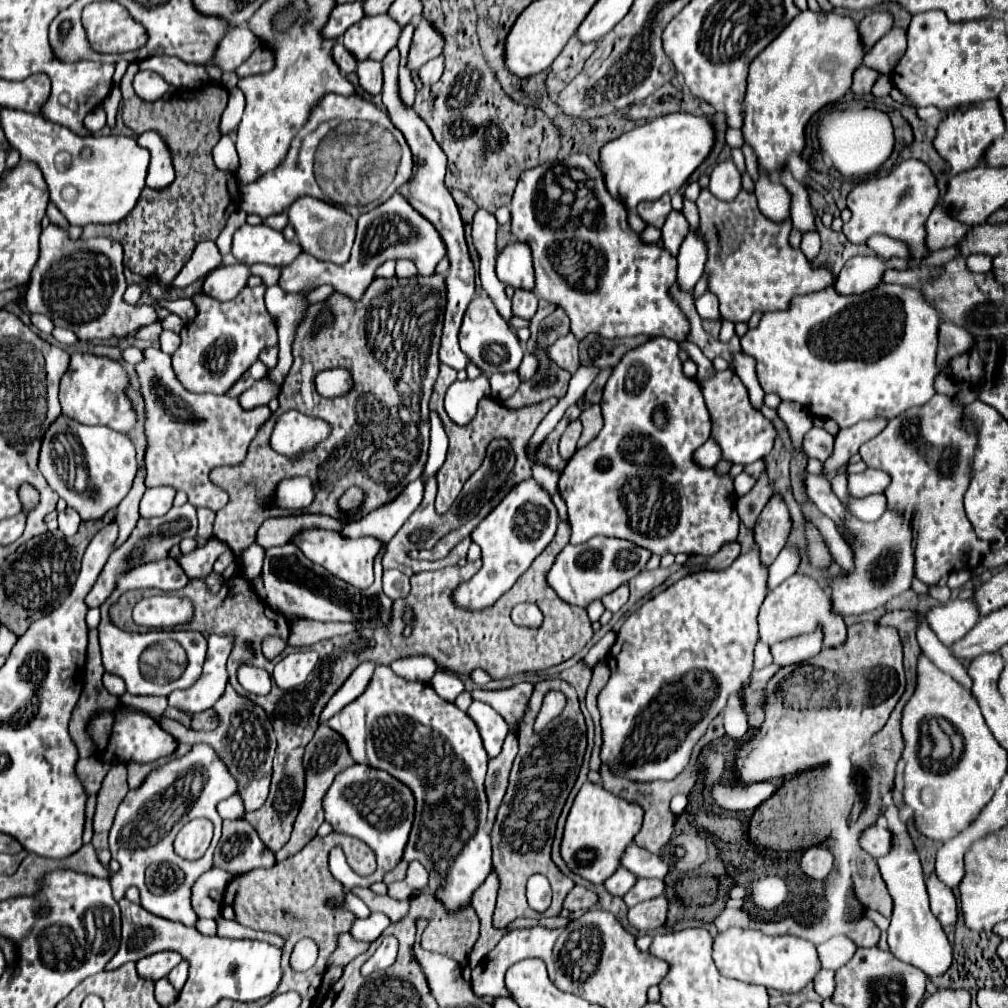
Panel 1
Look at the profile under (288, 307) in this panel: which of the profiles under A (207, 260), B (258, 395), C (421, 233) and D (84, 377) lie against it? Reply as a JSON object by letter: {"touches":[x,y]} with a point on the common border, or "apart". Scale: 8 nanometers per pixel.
{"A":"apart","B":{"touches":[272,381]},"C":{"touches":[291,292]},"D":"apart"}

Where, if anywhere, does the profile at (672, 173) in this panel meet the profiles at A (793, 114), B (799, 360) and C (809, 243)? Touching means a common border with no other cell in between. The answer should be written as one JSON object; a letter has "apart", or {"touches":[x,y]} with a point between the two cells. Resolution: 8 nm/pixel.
{"A":"apart","B":"apart","C":"apart"}

